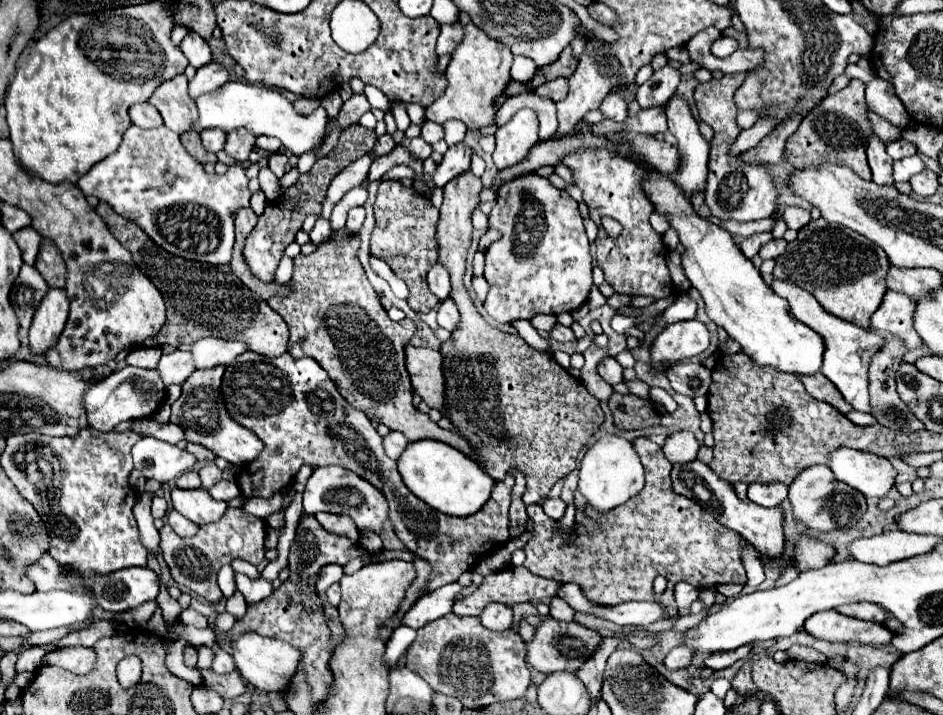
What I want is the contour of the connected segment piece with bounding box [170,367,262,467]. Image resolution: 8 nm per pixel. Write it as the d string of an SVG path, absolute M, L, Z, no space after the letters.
M212 367L208 371L194 371L184 383L182 383L182 395L172 405L170 423L176 423L184 431L184 439L190 443L198 443L206 449L210 449L214 455L224 457L236 467L242 467L256 459L256 455L262 449L260 439L234 419L230 419L222 393L220 393L220 381L224 375L224 367Z

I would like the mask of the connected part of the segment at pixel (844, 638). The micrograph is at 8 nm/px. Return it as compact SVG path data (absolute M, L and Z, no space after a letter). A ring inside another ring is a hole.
M820 611L820 615L812 615L804 629L824 641L832 643L861 643L868 645L888 645L892 641L892 631L888 631L880 623L858 621L836 611Z

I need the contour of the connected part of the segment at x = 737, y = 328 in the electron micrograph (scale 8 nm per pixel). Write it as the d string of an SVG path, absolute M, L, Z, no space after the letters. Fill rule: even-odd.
M648 169L644 191L652 199L656 211L670 215L670 225L678 231L680 243L686 247L682 263L692 287L700 291L708 317L742 345L742 351L758 367L774 367L782 373L814 375L822 367L824 341L810 327L802 325L790 313L788 301L778 297L760 277L758 269L742 255L732 235L692 211L688 199L676 191L666 175Z

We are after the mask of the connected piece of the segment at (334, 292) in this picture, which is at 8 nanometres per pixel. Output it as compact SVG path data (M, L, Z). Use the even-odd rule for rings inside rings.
M350 235L348 241L342 247L336 247L334 241L326 241L318 245L318 249L312 255L298 255L294 257L294 273L292 273L292 291L286 297L272 297L268 299L268 305L282 315L290 329L290 341L288 351L292 357L300 359L304 355L316 359L320 367L330 375L334 385L338 387L340 395L358 411L366 413L372 421L384 423L392 431L400 431L408 441L422 441L422 439L434 439L444 441L446 445L458 449L466 457L478 461L478 455L474 451L474 445L468 443L468 439L460 431L448 431L440 429L438 423L430 421L428 415L420 413L412 405L412 385L410 375L406 371L406 355L404 349L410 343L410 339L416 333L416 323L412 319L402 319L400 323L392 321L386 315L386 309L382 307L376 291L372 289L356 251L360 247L360 239L356 235Z

